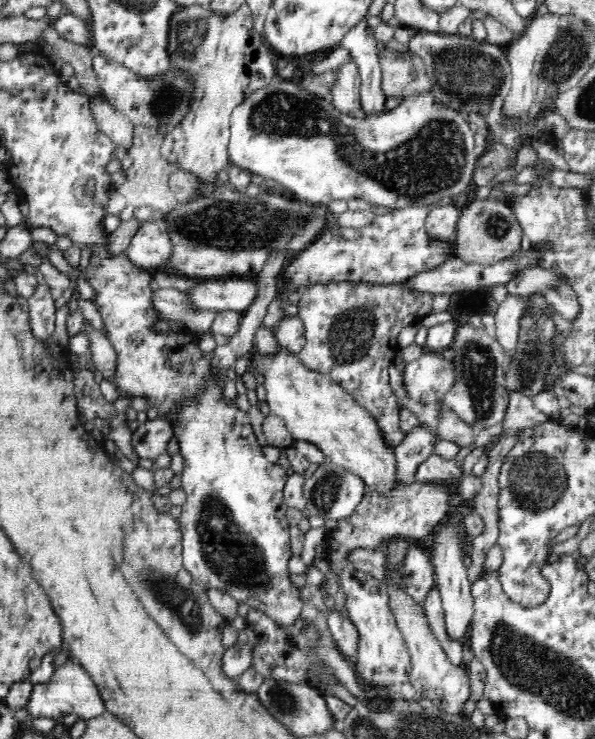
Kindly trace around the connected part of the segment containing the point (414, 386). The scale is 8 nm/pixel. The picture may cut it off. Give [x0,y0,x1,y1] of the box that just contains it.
[403,353,454,404]

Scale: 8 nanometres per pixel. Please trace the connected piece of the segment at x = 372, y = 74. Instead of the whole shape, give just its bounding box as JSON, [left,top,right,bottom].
[340,16,387,117]

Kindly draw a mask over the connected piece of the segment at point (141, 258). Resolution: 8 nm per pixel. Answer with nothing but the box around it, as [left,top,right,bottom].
[124,222,170,272]

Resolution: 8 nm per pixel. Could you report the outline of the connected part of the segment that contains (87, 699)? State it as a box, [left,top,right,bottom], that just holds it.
[26,660,106,722]

